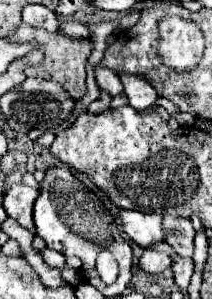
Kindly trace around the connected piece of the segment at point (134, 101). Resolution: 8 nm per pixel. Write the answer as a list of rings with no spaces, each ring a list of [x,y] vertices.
[[[119,75],[119,79],[125,87],[125,95],[129,99],[129,105],[135,111],[145,111],[157,103],[159,97],[155,95],[155,89],[145,79],[139,79],[137,75]]]

